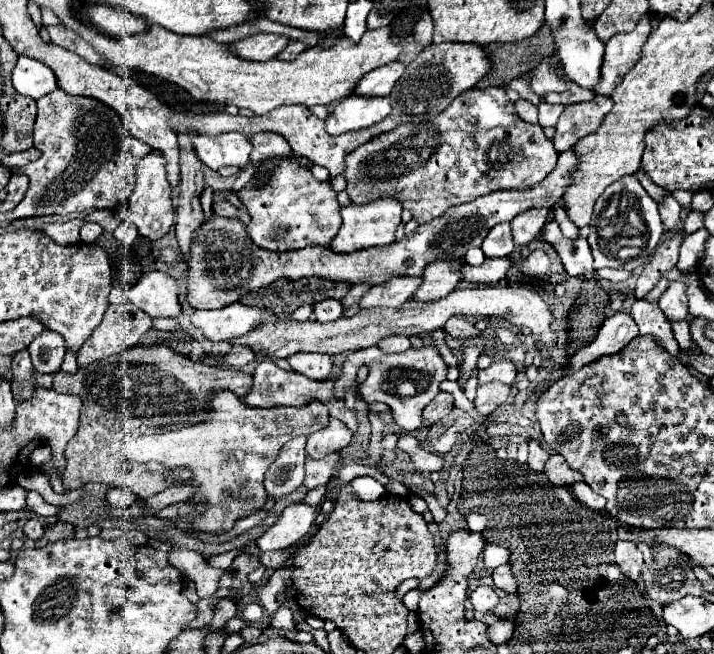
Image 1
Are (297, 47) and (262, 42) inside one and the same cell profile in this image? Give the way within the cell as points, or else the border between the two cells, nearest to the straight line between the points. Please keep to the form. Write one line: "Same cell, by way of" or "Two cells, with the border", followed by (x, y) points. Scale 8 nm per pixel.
Two cells, with the border (277, 58), (277, 55), (280, 55), (291, 43), (294, 43), (294, 40)

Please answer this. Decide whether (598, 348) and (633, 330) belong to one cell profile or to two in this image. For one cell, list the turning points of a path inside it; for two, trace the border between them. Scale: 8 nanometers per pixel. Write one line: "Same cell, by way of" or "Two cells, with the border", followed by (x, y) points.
Same cell, by way of (616, 339)

